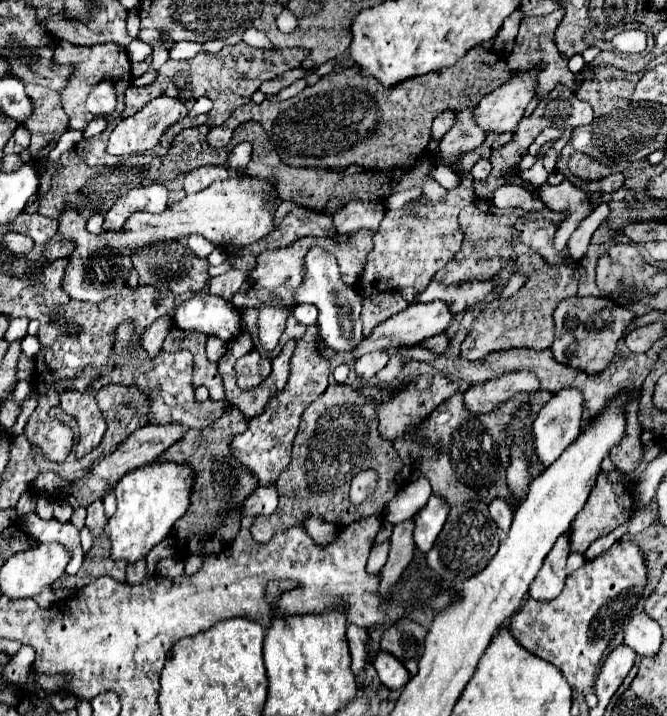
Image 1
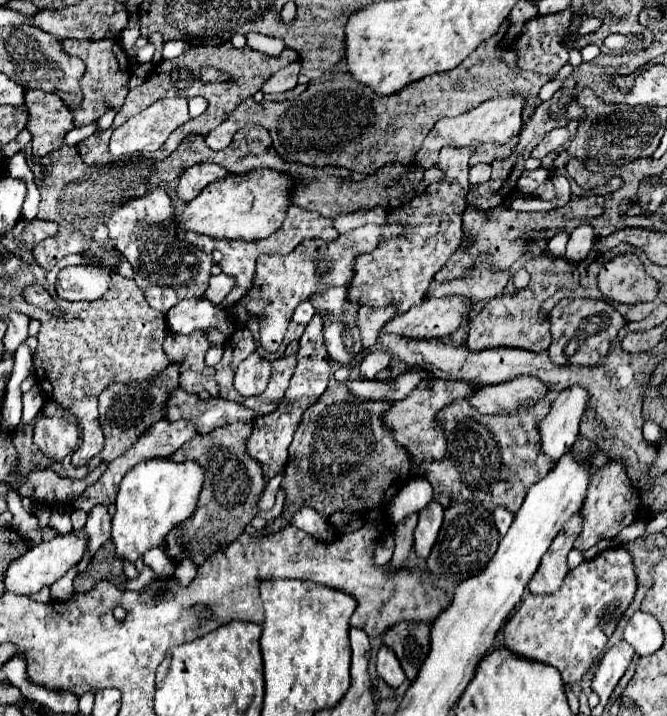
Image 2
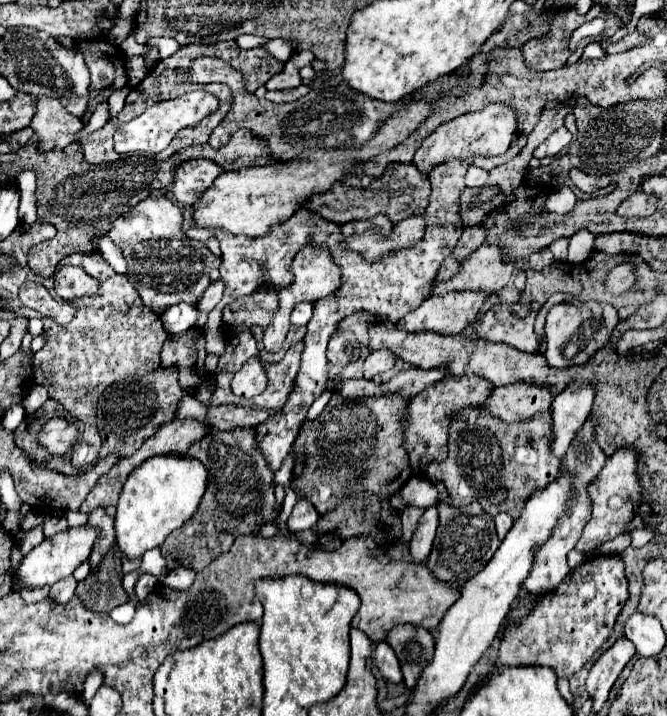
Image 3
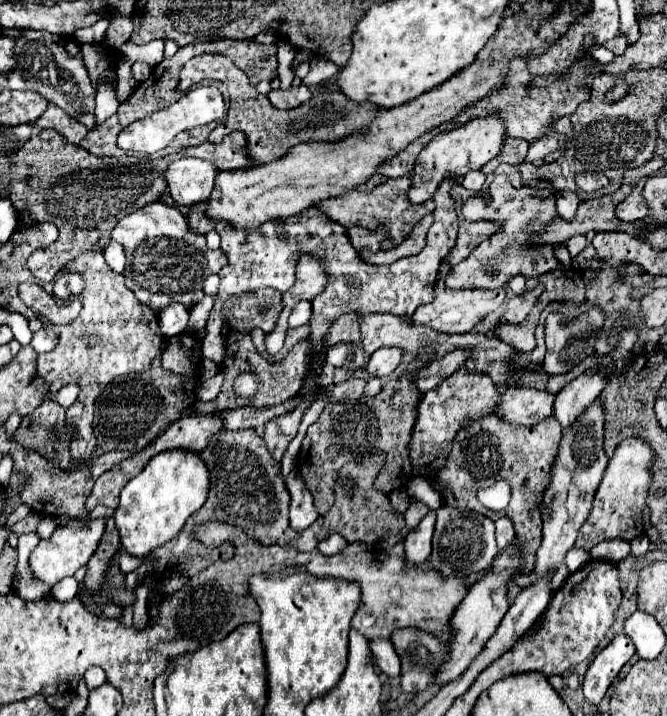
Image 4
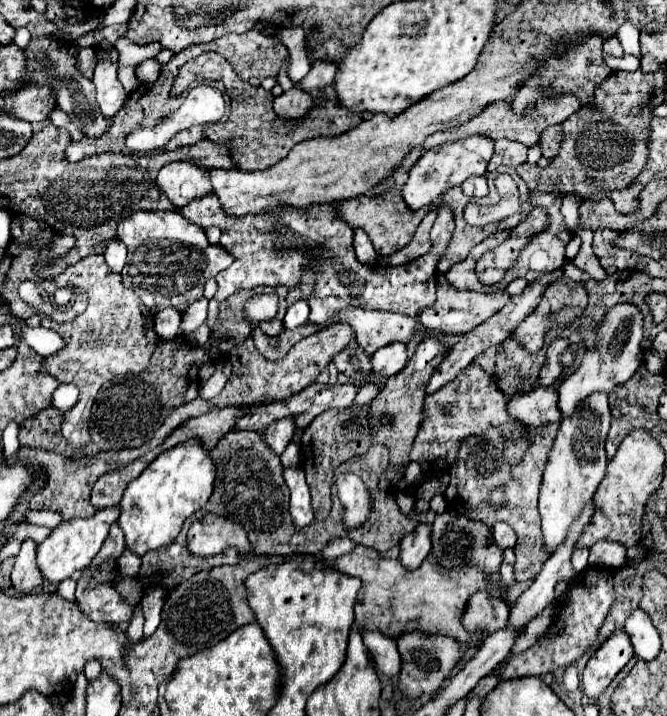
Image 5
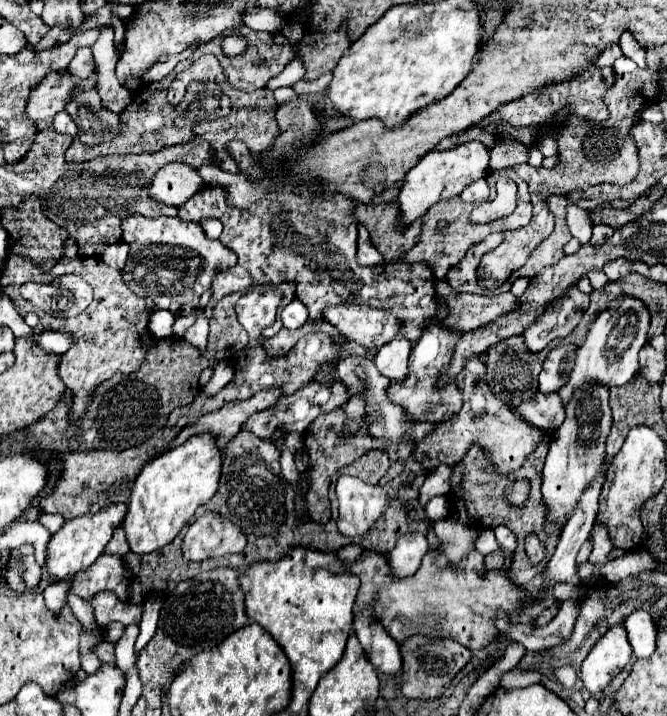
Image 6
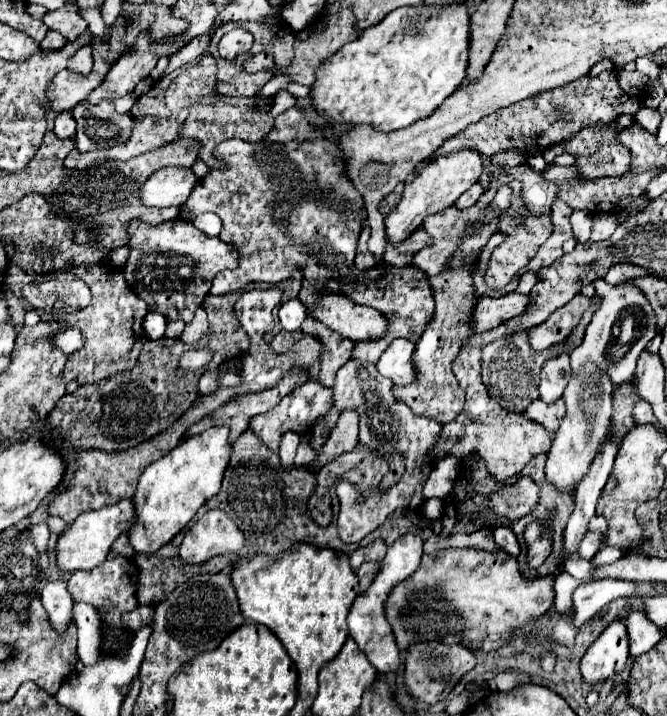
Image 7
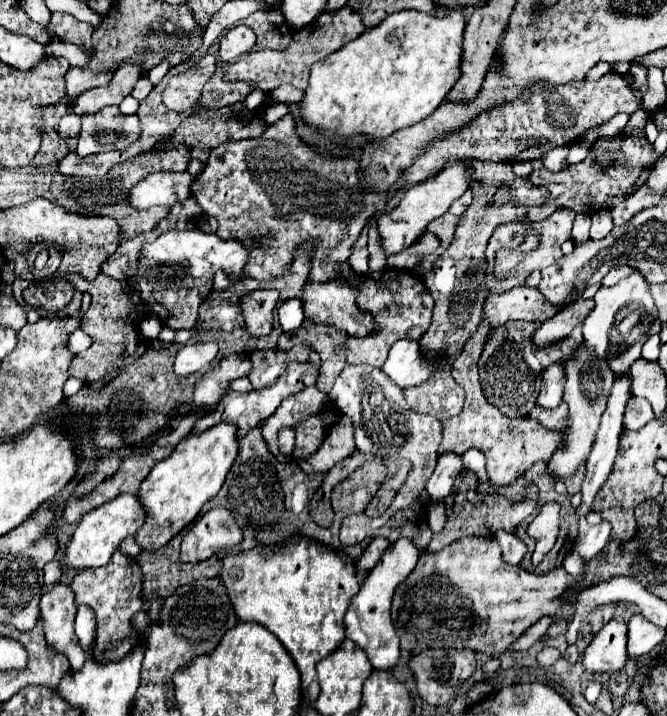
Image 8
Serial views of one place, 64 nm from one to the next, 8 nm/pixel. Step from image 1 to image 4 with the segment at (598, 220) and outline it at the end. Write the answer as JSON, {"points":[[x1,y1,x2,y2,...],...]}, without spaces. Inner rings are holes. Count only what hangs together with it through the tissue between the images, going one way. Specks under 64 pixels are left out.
{"points":[[572,236,568,242,566,242,566,248,568,248,568,252,570,252,570,256,574,258,578,252,582,252,582,248,586,246,586,236]]}

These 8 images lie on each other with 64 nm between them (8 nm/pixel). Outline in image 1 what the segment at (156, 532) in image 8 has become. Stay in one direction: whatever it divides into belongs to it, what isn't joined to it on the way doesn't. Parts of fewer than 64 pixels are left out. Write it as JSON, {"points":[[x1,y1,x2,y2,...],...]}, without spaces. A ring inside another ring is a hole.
{"points":[[150,462,128,472,114,488,118,510,108,522,112,560,138,562,140,558,146,558,146,554,170,534,174,522,188,510,192,480,196,480,196,472,192,472,188,464,174,462]]}

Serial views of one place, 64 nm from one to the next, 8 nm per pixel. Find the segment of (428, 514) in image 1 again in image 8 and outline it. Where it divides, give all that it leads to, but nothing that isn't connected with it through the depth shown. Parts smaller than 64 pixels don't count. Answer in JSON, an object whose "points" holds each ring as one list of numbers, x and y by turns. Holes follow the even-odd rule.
{"points":[[400,538,396,544,390,544,386,552,380,556,378,564,366,574,366,578,362,580,360,592,350,600,350,606,346,610,346,616,344,616,346,636,366,652,370,664,376,670,392,670,400,658,400,648,398,648,400,644,390,618,390,604,392,604,396,586,402,584,406,576,414,570,418,556,420,556,420,550,416,550,412,540,408,538]]}

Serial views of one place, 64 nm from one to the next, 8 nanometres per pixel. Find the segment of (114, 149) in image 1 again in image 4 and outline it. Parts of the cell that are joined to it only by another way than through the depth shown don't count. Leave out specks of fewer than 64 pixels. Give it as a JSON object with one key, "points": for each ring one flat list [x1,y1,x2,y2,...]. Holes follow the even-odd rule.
{"points":[[194,86,184,98,180,98,176,104,158,110,154,114,150,114,144,120,138,120,134,124,130,124,126,130,120,132,118,136,118,146,126,152,142,152,142,154,154,154,158,150,164,150,172,138,182,132,182,130,190,130,202,124,210,124,210,122,218,122,224,118,224,100,218,88,212,86]]}

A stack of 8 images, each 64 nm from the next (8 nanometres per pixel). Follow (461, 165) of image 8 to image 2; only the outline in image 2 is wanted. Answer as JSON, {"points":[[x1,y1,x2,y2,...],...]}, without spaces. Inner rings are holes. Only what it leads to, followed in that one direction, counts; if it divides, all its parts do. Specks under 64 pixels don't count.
{"points":[[520,96,492,98,462,116,438,120,436,126,426,136,426,140,422,142,420,150,416,152,416,164,420,168,432,168,438,162,440,148,444,148,444,146,454,146,454,148,468,148,474,144,504,146,512,136,518,136,518,132,522,128,522,106,524,106,524,100,520,100]]}

